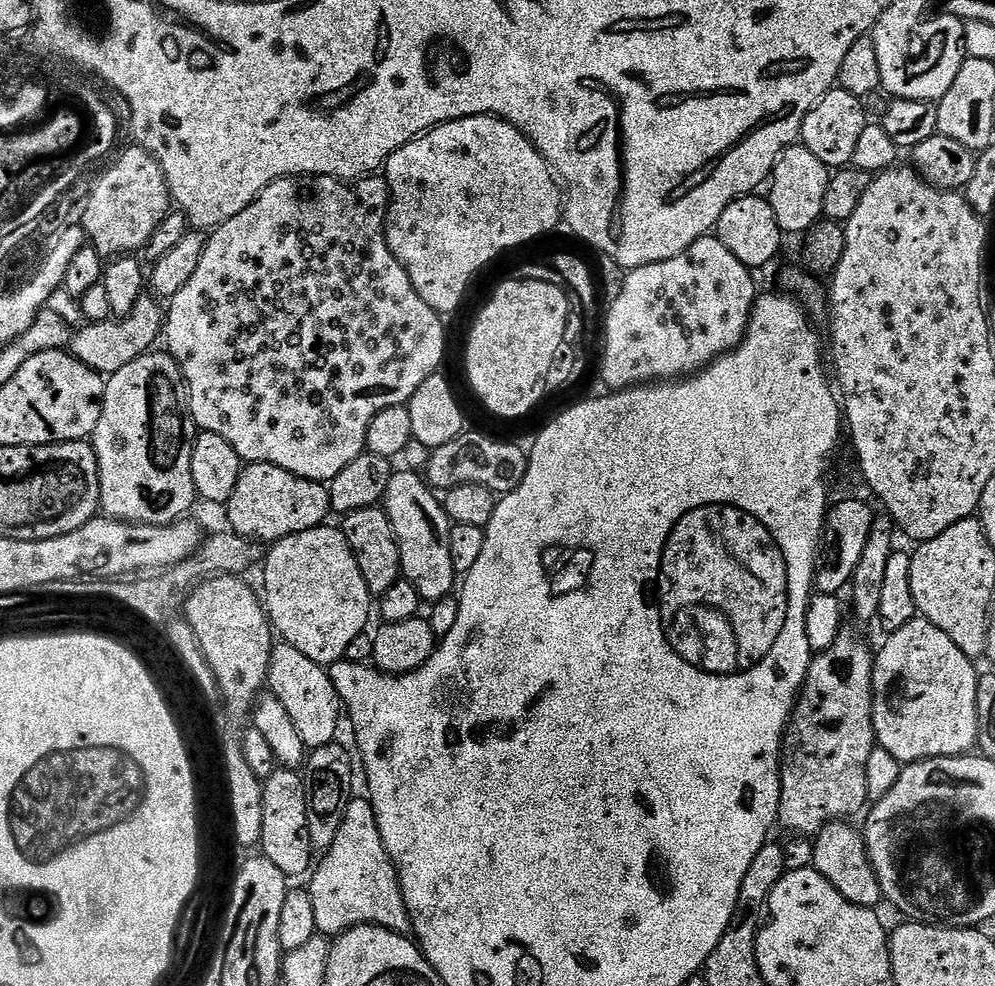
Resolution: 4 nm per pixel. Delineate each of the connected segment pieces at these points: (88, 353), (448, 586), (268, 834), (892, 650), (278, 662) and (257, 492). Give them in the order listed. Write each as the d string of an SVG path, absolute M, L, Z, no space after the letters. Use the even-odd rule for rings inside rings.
M142 294L134 302L134 308L125 317L117 319L112 328L112 348L108 348L108 320L85 323L81 332L77 331L70 341L70 351L82 363L90 366L95 372L107 378L113 376L122 366L130 366L134 358L143 356L153 347L157 339L161 339L166 319L165 309L161 301L152 294ZM161 307L161 308L160 308Z
M393 471L382 507L390 518L390 526L394 526L403 579L411 582L424 602L435 602L453 595L458 584L458 573L450 558L453 523L445 514L437 493L428 487L425 477L418 472Z
M277 767L276 772L263 781L263 786L262 838L258 845L259 851L267 860L274 862L274 866L278 866L278 870L282 870L284 876L307 877L314 864L314 849L307 826L307 792L304 776L291 768Z
M917 618L906 622L906 626L902 626L902 630L894 630L887 633L884 645L877 651L874 656L872 666L872 725L876 731L876 743L879 747L890 750L890 754L894 754L894 758L898 758L901 765L917 764L920 760L933 760L934 758L942 758L943 756L962 756L971 753L977 747L976 739L978 738L978 706L976 705L978 698L978 671L974 665L973 657L962 654L962 650L958 650L958 646L954 646L954 642L947 636L942 634L942 630L938 630L938 626L931 624L929 620Z
M283 642L277 643L270 654L266 688L271 696L278 698L278 702L282 702L282 707L290 714L294 727L298 729L298 735L301 736L302 742L309 750L324 747L337 739L336 731L340 728L340 720L342 724L342 705L339 694L334 690L334 682L328 677L328 668L325 665L310 662L310 658L294 650L294 646Z
M248 464L241 467L226 511L227 527L231 531L247 540L271 546L290 534L321 527L332 512L332 503L327 483L295 476L273 464Z

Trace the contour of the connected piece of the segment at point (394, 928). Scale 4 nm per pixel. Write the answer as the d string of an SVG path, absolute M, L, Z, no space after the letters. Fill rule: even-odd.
M352 798L349 801L338 834L335 835L333 844L319 857L311 873L311 880L312 885L308 884L306 889L313 902L314 920L317 923L316 930L319 935L335 938L341 936L346 930L357 928L360 924L377 924L379 928L389 928L392 932L405 934L412 932L412 919L404 905L400 879L390 854L386 854L382 834L378 834L378 822L371 800Z

